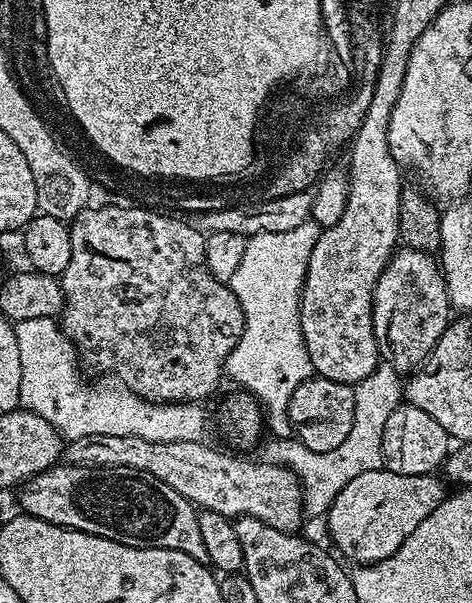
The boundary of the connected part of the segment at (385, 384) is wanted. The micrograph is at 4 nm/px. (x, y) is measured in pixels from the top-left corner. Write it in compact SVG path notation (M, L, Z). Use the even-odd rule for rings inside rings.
M383 360L378 361L375 372L371 376L363 376L353 386L355 392L355 420L351 424L351 432L343 439L339 448L331 448L331 452L311 452L298 442L296 437L270 437L264 443L264 461L272 462L274 466L285 466L288 470L299 472L303 483L303 497L305 499L305 514L317 518L328 515L331 504L355 476L363 472L375 472L385 465L383 460L383 427L395 412L397 406L403 402L403 378L397 369Z

